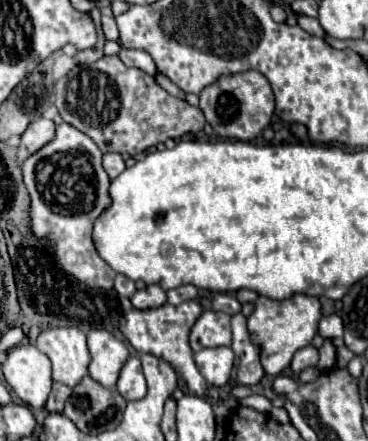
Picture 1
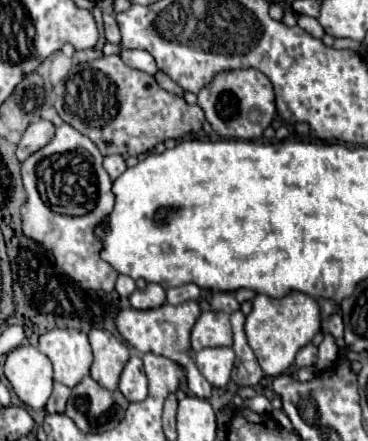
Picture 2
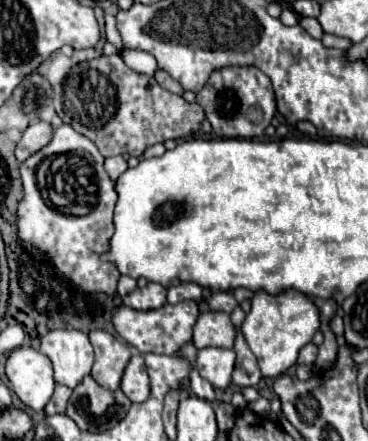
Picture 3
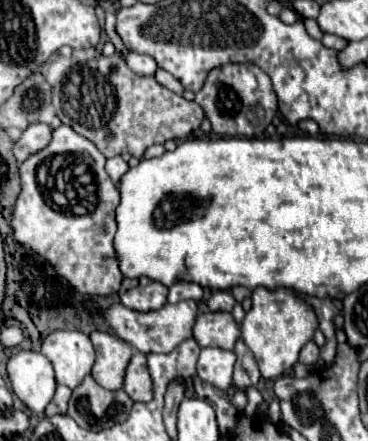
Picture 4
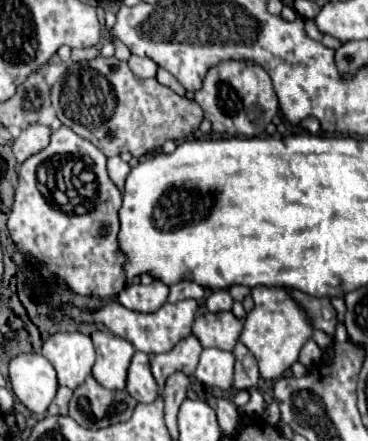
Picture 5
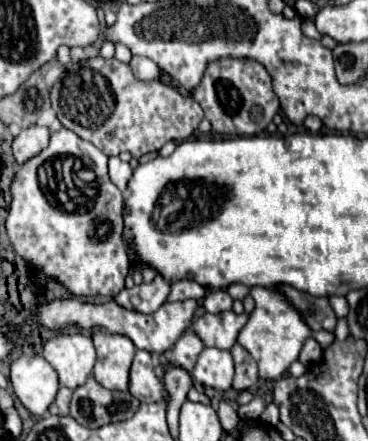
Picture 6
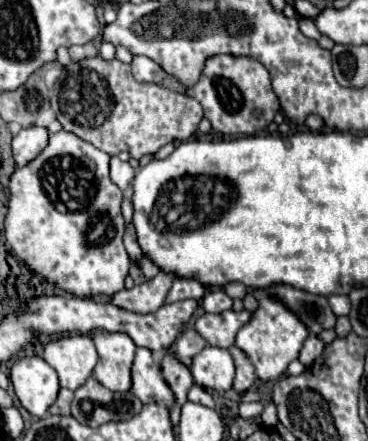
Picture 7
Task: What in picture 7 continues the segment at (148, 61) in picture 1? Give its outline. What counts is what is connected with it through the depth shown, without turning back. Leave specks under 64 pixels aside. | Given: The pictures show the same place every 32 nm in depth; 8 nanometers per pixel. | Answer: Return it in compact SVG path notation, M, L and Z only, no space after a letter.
M134 56L130 66L132 66L134 78L140 82L158 82L166 88L176 90L176 92L184 92L184 86L174 76L168 76L166 72L162 72L162 68L146 56Z

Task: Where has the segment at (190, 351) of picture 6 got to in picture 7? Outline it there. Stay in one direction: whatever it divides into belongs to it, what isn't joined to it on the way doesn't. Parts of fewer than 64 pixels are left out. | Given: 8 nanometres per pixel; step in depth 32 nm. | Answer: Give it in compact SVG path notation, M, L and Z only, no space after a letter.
M188 326L180 334L180 338L176 340L176 344L174 344L174 356L176 356L176 360L180 360L184 366L190 368L194 354L198 354L204 346L206 346L204 338L192 326Z

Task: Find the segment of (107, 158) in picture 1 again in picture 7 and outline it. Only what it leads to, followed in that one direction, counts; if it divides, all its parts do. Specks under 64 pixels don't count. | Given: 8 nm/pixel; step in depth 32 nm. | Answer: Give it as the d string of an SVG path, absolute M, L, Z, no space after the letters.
M118 156L110 160L110 178L120 190L126 190L130 186L132 176L134 176L134 170L128 162L122 162Z

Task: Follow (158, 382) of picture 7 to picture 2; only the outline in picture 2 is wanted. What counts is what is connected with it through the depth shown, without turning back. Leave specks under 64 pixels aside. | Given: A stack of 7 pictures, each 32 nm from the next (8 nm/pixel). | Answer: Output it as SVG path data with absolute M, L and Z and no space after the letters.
M132 356L128 360L128 364L124 366L124 370L120 374L118 390L130 402L140 402L140 400L144 400L144 396L148 396L148 380L146 380L146 374L142 368L142 360L138 356Z

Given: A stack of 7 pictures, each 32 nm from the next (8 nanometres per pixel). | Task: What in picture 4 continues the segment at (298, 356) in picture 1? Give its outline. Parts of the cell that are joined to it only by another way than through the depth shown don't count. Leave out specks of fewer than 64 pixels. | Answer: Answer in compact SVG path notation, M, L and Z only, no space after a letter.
M308 342L308 344L300 350L298 362L302 362L302 364L314 364L314 362L318 360L318 356L320 356L320 348L318 348L314 342Z

